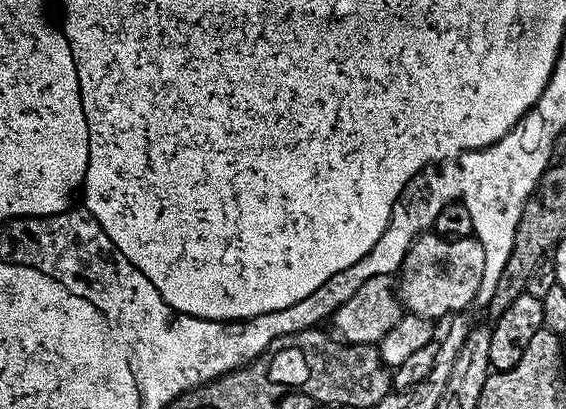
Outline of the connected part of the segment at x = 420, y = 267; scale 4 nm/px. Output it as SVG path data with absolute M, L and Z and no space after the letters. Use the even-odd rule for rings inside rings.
M428 230L417 236L409 246L397 273L397 288L410 315L439 322L442 316L447 318L452 314L462 313L467 310L463 308L475 304L475 295L484 274L485 250L482 240L475 239L474 235L452 240Z

